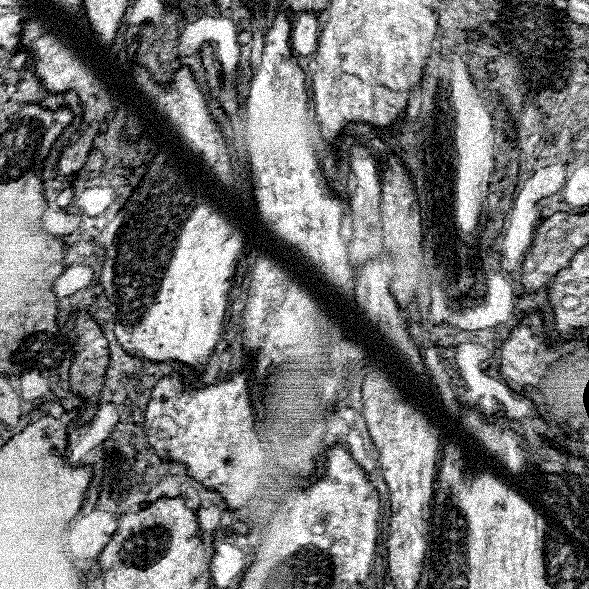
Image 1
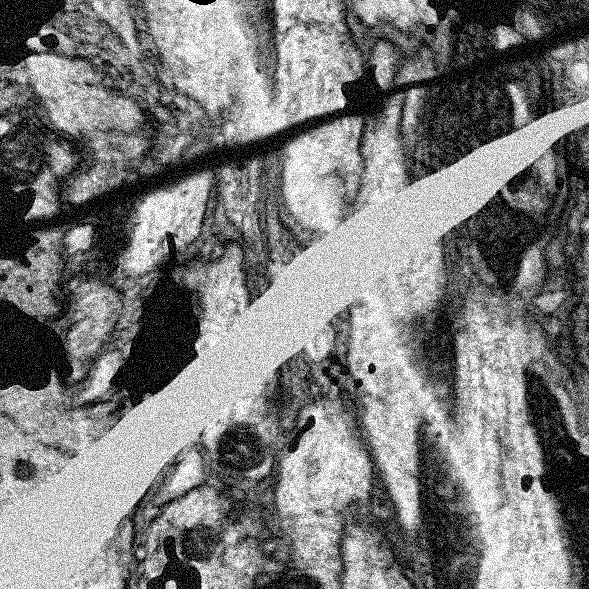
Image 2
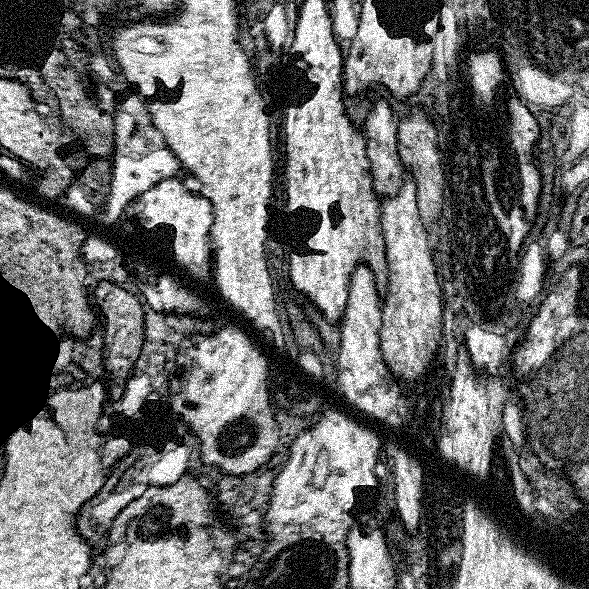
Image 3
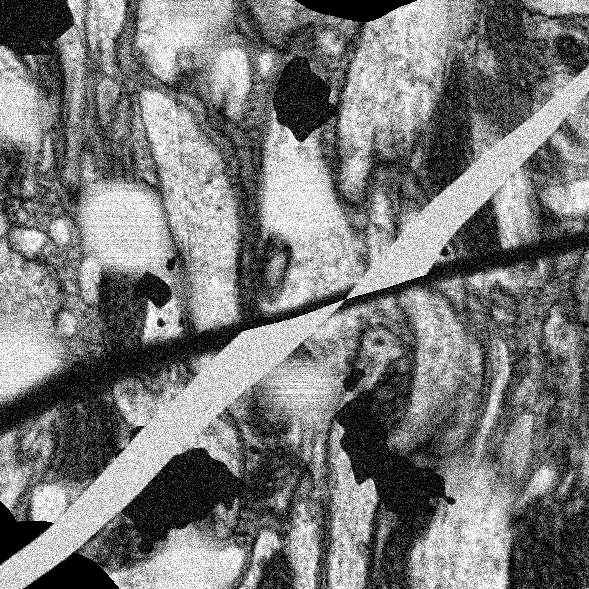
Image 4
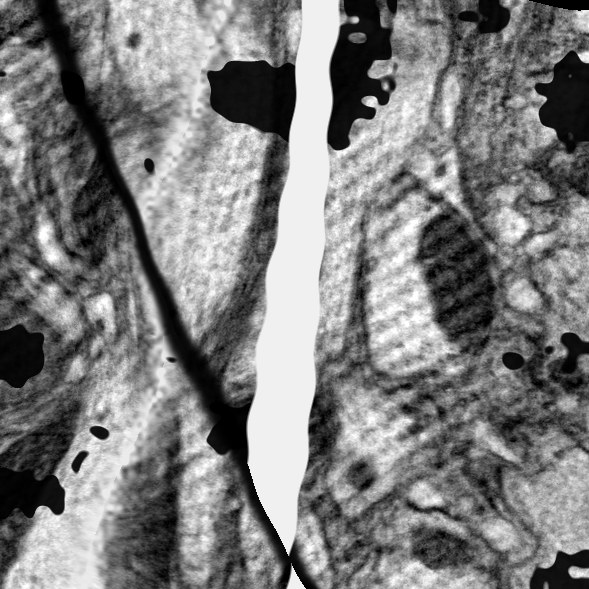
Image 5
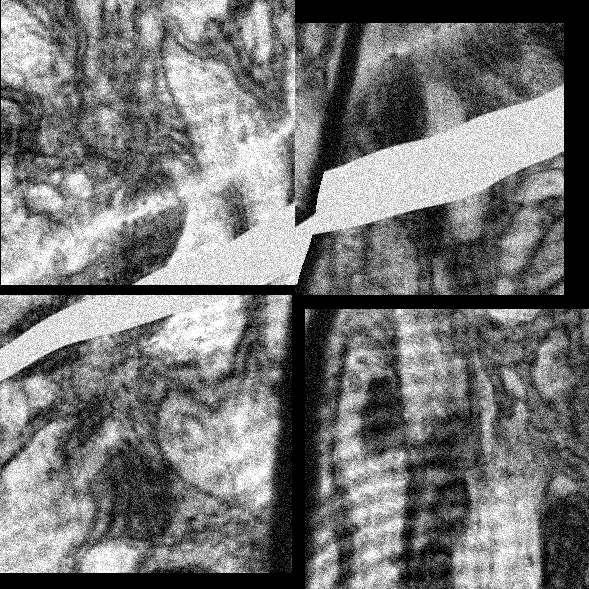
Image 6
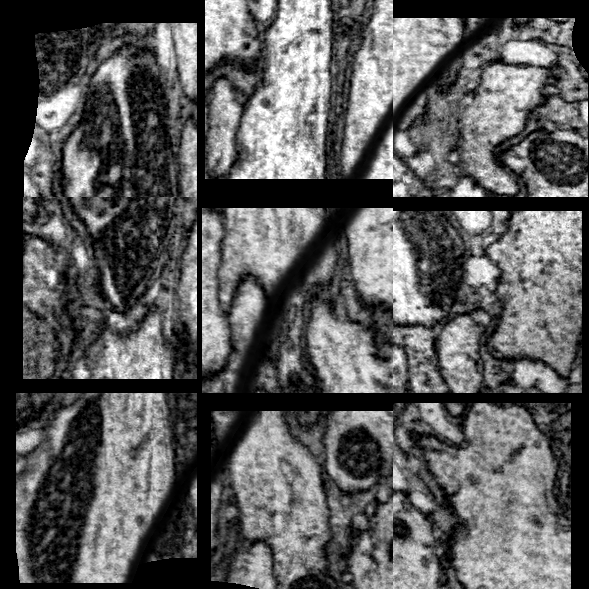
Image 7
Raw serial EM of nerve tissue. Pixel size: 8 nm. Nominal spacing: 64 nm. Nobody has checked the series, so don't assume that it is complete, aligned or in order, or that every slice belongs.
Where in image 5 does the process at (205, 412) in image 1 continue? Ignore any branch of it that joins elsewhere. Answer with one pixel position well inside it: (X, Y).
(382, 431)

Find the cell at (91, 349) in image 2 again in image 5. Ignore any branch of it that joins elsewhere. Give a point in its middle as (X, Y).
(504, 388)

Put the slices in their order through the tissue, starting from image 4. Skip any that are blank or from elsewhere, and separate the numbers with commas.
4, 6, 1, 5, 3, 7, 2

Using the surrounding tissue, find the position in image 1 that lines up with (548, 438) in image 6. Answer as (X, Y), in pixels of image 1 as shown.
(520, 425)

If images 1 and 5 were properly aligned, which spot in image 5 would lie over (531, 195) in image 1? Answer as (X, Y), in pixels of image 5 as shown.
(20, 139)

